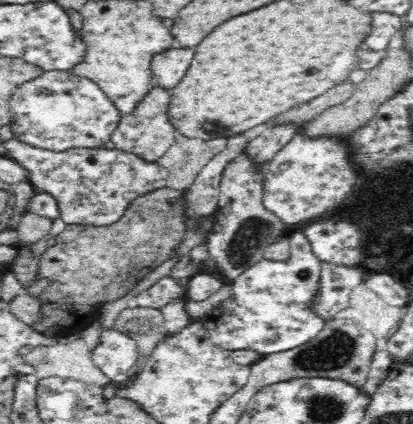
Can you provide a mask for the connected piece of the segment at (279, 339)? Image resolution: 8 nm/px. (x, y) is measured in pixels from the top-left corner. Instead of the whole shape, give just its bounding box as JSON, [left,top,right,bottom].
[201,228,326,357]

